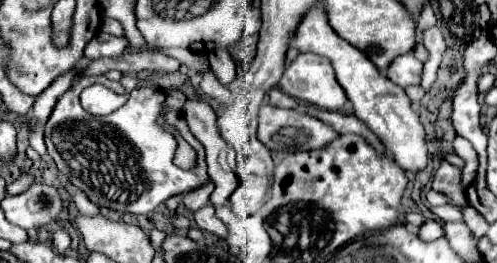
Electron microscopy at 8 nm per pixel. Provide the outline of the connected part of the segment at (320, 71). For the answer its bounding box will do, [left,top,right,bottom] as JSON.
[277,53,347,111]

